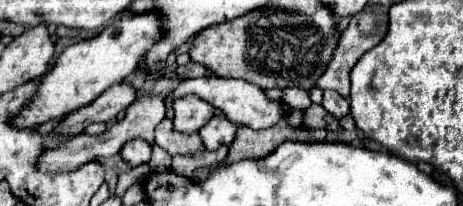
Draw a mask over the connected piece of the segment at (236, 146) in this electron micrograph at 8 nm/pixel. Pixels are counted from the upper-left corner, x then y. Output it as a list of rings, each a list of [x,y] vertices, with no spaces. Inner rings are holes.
[[[286,119],[276,123],[274,127],[252,131],[248,127],[238,127],[236,139],[228,149],[228,157],[224,165],[232,165],[240,159],[264,159],[268,157],[280,143],[284,141],[302,141],[302,143],[320,143],[326,139],[326,131],[322,129],[298,129],[290,127]]]

